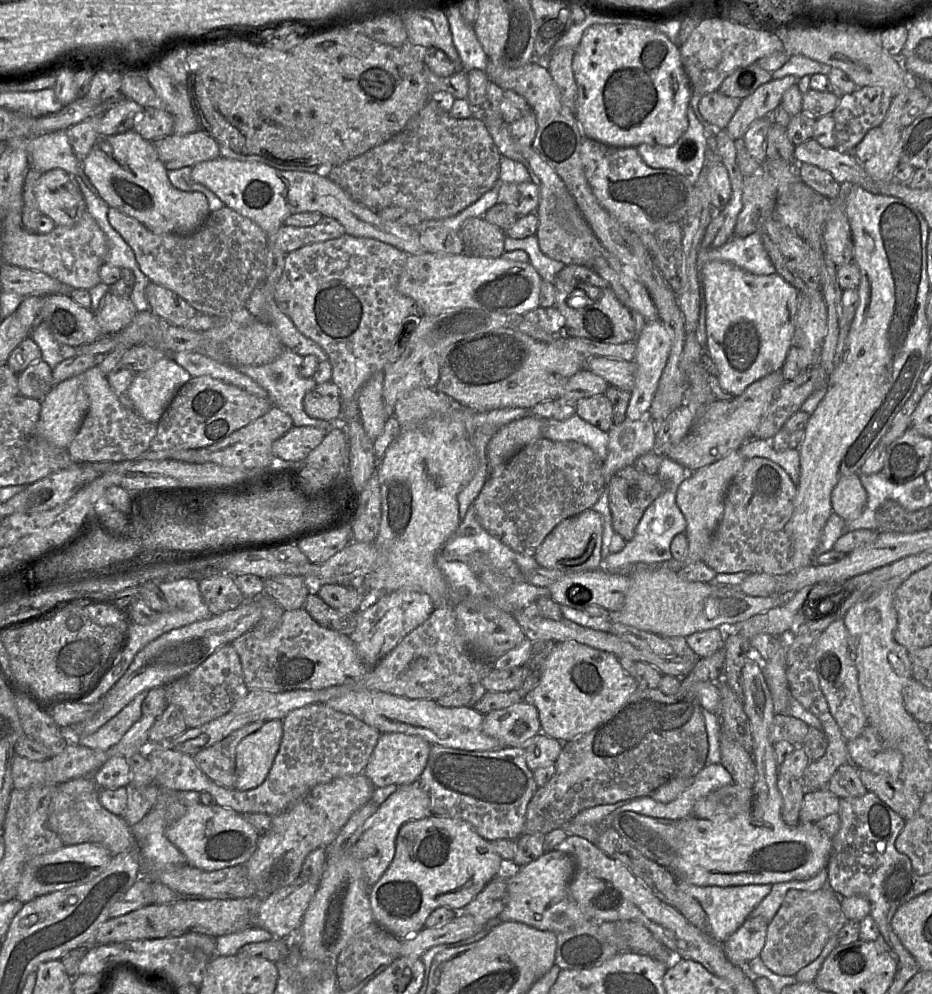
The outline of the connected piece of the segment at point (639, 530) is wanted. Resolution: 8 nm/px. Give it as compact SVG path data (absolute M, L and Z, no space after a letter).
M661 456L661 463L658 470L658 476L663 484L663 492L653 501L653 503L645 510L642 518L640 519L633 538L626 542L625 547L617 552L610 553L606 558L602 559L602 567L609 573L625 573L627 570L635 566L652 566L667 562L672 559L670 552L670 544L674 536L679 533L685 533L686 520L676 504L676 493L680 484L686 479L688 470L677 462L669 459L666 456Z

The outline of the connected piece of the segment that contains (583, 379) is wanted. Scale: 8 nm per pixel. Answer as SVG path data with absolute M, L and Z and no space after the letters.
M582 369L568 380L558 399L574 405L582 398L604 394L609 386L601 376Z

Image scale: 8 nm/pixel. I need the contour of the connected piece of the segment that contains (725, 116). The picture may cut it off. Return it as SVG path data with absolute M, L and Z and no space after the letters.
M715 91L701 96L699 111L710 126L723 130L727 128L741 102L742 99Z

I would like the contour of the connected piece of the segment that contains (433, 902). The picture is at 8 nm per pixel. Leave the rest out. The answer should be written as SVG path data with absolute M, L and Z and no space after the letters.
M433 814L408 821L398 831L392 862L379 880L370 886L373 917L381 927L399 939L412 936L425 927L427 917L438 907L464 912L464 908L485 885L501 873L503 864L504 861L493 850L490 841L481 837L467 821Z

